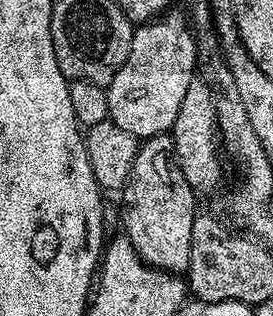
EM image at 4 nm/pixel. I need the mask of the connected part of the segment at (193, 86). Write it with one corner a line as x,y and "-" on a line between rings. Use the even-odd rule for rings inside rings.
192,81
185,97
182,98
178,119
174,119
174,127
170,130
172,150
176,153
178,167
182,175
186,175
186,183
190,183
192,190
200,195
214,192
224,177
224,165
220,162
222,153
218,148
216,98
217,94
213,93
207,81

